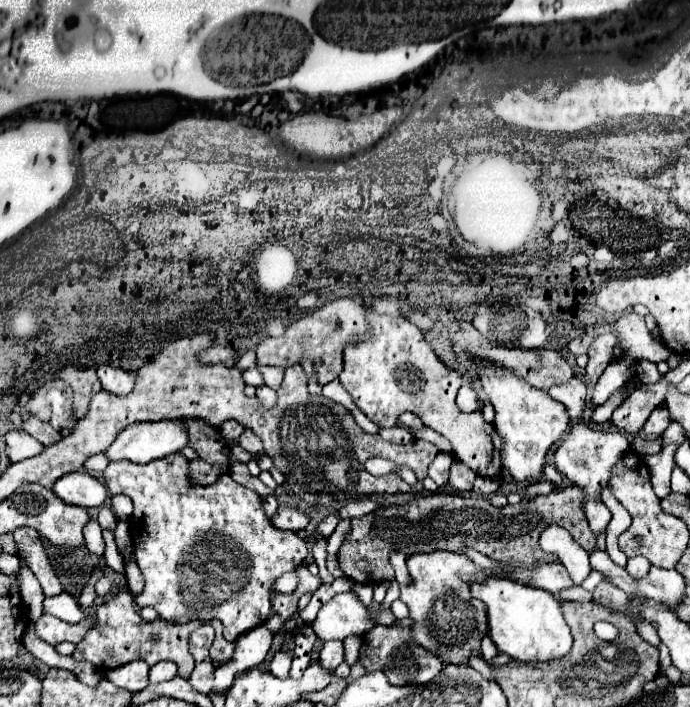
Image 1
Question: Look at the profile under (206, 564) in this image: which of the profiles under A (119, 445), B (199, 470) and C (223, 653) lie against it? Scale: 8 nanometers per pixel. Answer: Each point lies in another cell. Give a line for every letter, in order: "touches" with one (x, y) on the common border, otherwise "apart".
A: touches (147, 461)
B: touches (197, 483)
C: touches (225, 638)

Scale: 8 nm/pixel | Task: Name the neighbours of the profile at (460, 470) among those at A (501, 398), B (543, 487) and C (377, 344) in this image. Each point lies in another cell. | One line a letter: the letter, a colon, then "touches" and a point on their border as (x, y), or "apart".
A: apart
B: apart
C: touches (468, 466)

